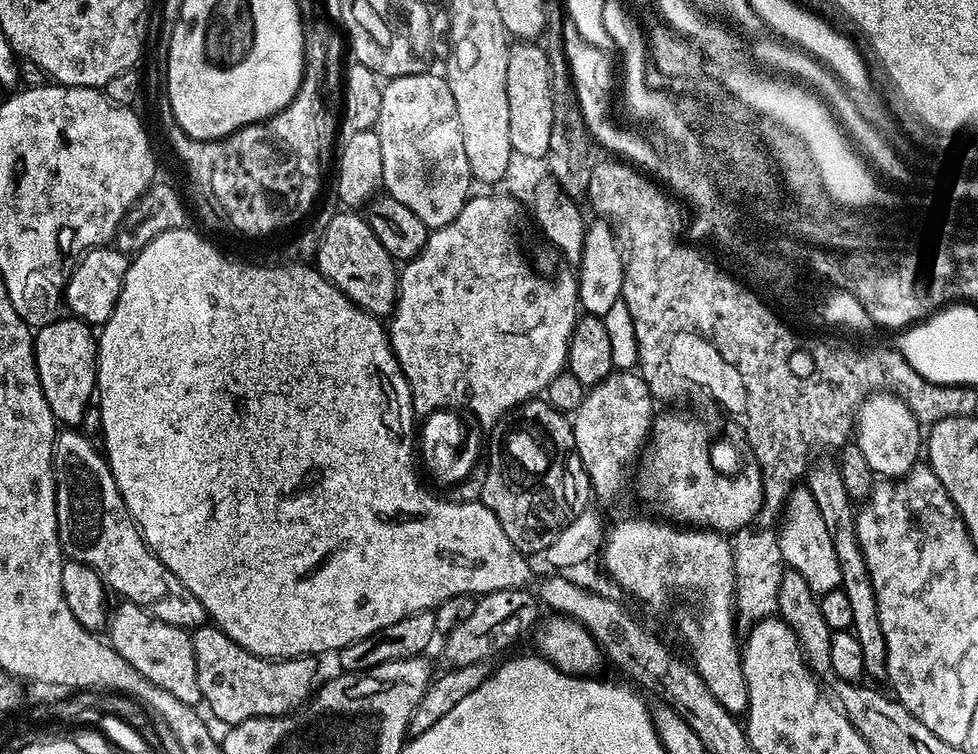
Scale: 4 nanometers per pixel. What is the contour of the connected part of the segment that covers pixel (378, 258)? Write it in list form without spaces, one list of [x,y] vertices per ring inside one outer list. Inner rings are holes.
[[[340,210],[330,219],[321,245],[318,246],[315,267],[336,285],[336,289],[350,298],[365,312],[377,318],[391,317],[396,310],[398,264],[378,242],[367,219],[356,210]]]

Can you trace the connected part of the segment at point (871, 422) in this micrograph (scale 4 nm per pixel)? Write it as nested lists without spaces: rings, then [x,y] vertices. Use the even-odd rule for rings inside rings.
[[[877,390],[864,397],[856,407],[854,442],[862,450],[873,473],[880,478],[904,476],[922,456],[922,425],[895,392]]]

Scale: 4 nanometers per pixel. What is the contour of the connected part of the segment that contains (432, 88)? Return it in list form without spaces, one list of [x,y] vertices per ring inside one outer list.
[[[425,70],[409,76],[393,76],[383,85],[382,110],[378,114],[378,122],[374,131],[378,134],[378,142],[382,142],[383,187],[386,189],[387,195],[393,196],[398,202],[402,202],[402,206],[410,206],[410,210],[414,210],[414,214],[418,214],[418,218],[422,218],[422,222],[429,230],[435,230],[446,226],[460,213],[462,206],[470,199],[474,177],[470,170],[470,162],[466,158],[466,146],[462,146],[462,130],[458,126],[458,110],[454,102],[454,94],[450,94],[450,86],[443,75],[431,76],[430,73],[431,71]]]

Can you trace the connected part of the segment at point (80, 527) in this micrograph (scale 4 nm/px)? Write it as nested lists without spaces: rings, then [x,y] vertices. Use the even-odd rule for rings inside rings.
[[[80,430],[61,431],[56,438],[56,449],[52,455],[52,469],[56,479],[56,513],[58,514],[58,538],[68,560],[90,566],[103,578],[105,585],[116,592],[127,603],[136,604],[143,612],[149,612],[155,620],[173,624],[179,628],[195,630],[209,623],[208,611],[202,602],[174,575],[165,564],[155,556],[140,533],[136,519],[130,514],[112,472],[108,469],[107,459],[101,449],[95,448]]]

